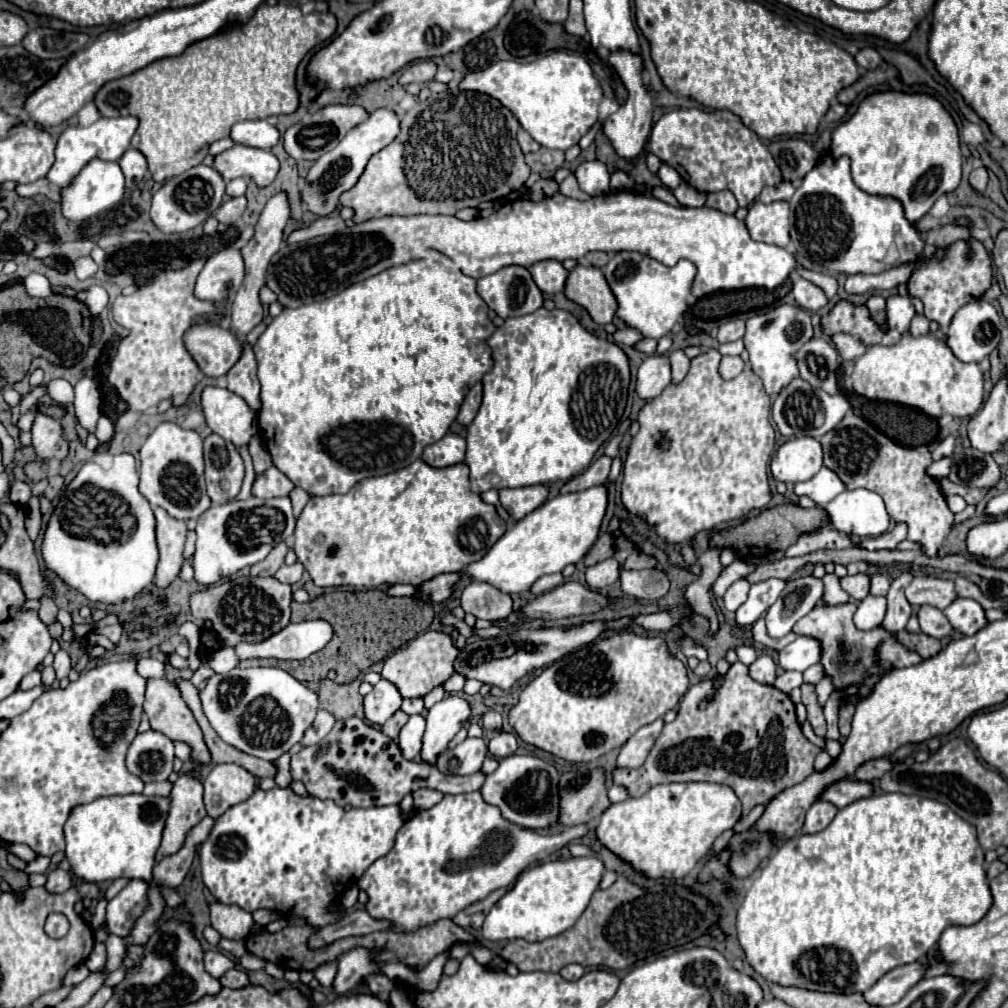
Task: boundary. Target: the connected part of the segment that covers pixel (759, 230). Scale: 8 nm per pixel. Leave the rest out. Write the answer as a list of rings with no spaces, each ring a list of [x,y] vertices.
[[[755,200],[749,206],[745,224],[753,240],[787,248],[790,241],[790,217],[791,210],[785,200],[771,202],[771,204],[763,204]]]

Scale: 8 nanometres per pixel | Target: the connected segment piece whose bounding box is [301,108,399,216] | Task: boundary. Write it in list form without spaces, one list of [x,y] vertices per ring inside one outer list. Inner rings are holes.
[[[377,108],[373,114],[369,114],[369,118],[365,122],[361,122],[359,126],[355,126],[339,142],[339,146],[335,146],[327,154],[323,154],[313,164],[313,168],[309,170],[309,174],[307,174],[305,182],[303,182],[301,200],[317,216],[327,216],[333,210],[337,210],[339,208],[339,196],[341,196],[341,192],[345,192],[351,186],[355,186],[355,182],[361,176],[361,172],[365,170],[365,164],[369,162],[369,158],[375,152],[379,152],[381,148],[385,148],[387,144],[391,144],[397,138],[397,134],[399,134],[399,118],[397,118],[397,114],[393,110],[389,110],[389,108]]]

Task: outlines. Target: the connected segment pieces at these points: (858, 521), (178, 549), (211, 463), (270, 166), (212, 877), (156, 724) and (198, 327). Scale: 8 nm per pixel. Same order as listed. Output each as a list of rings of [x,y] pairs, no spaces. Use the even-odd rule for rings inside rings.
[[[845,490],[823,506],[827,520],[843,534],[879,536],[889,530],[889,514],[883,498],[871,490]]]
[[[155,506],[157,520],[157,544],[159,544],[159,566],[155,582],[161,588],[167,588],[169,582],[179,574],[183,564],[183,544],[187,536],[187,526],[183,520],[171,518],[163,508]]]
[[[209,434],[203,440],[203,454],[207,492],[213,504],[223,504],[235,498],[245,476],[245,466],[235,444],[217,434]]]
[[[235,144],[233,148],[215,156],[213,168],[219,170],[225,180],[249,176],[257,186],[267,186],[273,182],[279,170],[279,162],[269,150]]]
[[[275,786],[275,788],[267,790],[267,792],[259,788],[259,790],[255,790],[255,794],[253,794],[249,800],[231,806],[221,818],[217,818],[217,822],[215,822],[215,826],[213,826],[213,830],[211,830],[211,834],[209,834],[209,838],[203,842],[201,852],[199,852],[201,876],[203,876],[203,882],[205,882],[205,886],[209,888],[209,892],[211,892],[221,904],[227,904],[227,906],[229,906],[229,904],[237,904],[239,908],[243,908],[243,910],[247,910],[247,912],[253,912],[253,910],[259,910],[259,908],[267,908],[267,910],[273,910],[273,912],[277,912],[277,914],[281,914],[281,916],[303,918],[303,920],[307,922],[307,926],[319,926],[319,928],[321,928],[321,926],[339,922],[339,918],[343,916],[343,912],[341,912],[341,910],[331,910],[331,906],[337,904],[339,894],[341,894],[347,886],[355,884],[355,882],[363,876],[363,872],[365,872],[377,858],[385,856],[385,854],[391,850],[391,846],[395,844],[395,834],[397,834],[397,830],[401,828],[401,824],[403,824],[403,818],[401,818],[401,814],[399,814],[399,808],[397,808],[397,806],[373,806],[373,808],[349,808],[349,810],[345,810],[343,806],[339,806],[339,804],[335,804],[335,802],[331,802],[331,800],[319,800],[319,798],[315,798],[315,796],[311,796],[311,794],[299,796],[299,794],[293,792],[291,786],[287,786],[287,788]]]
[[[149,678],[147,680],[147,694],[145,694],[145,706],[143,708],[145,708],[145,714],[147,714],[153,730],[163,732],[171,740],[181,740],[181,742],[185,742],[191,748],[191,760],[193,760],[195,766],[201,768],[201,766],[211,764],[211,752],[207,750],[203,734],[201,734],[201,730],[199,730],[199,726],[197,726],[191,710],[185,706],[185,702],[179,696],[177,688],[171,686],[169,680],[165,680],[165,678],[161,678],[161,680]]]
[[[211,322],[193,324],[183,342],[201,372],[215,378],[223,376],[241,356],[241,340],[231,330]]]

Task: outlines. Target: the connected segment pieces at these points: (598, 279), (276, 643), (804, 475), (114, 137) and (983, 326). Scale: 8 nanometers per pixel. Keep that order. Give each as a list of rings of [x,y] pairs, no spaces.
[[[577,264],[565,282],[565,296],[583,306],[597,324],[609,324],[615,316],[617,302],[599,268]]]
[[[309,620],[287,624],[279,634],[251,644],[239,642],[233,646],[239,660],[247,658],[277,658],[277,660],[305,660],[313,652],[319,652],[329,644],[333,636],[331,624],[323,620]]]
[[[793,438],[781,444],[771,460],[771,474],[781,482],[803,482],[823,466],[823,450],[817,438]]]
[[[119,116],[119,118],[99,118],[95,124],[79,128],[79,126],[69,126],[57,140],[57,148],[55,148],[55,164],[53,168],[47,172],[49,182],[57,184],[59,188],[67,186],[71,182],[71,178],[93,158],[101,158],[101,160],[113,160],[117,162],[123,152],[129,148],[129,140],[137,130],[137,118],[135,116]]]
[[[985,300],[969,302],[953,316],[945,336],[959,360],[981,362],[999,344],[999,314]]]

